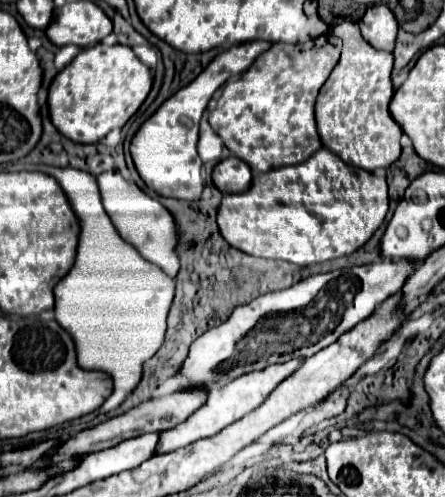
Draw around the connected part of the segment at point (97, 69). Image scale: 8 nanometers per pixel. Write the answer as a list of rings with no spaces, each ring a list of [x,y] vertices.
[[[104,45],[84,49],[66,65],[50,85],[48,107],[54,127],[76,143],[98,143],[112,129],[120,129],[140,109],[152,89],[150,69],[128,45]]]

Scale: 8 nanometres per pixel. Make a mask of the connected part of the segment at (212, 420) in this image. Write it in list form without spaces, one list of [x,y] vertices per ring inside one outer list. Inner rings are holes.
[[[292,359],[292,361],[282,363],[282,365],[270,365],[264,371],[246,373],[246,375],[230,381],[224,387],[210,389],[208,401],[204,403],[204,407],[196,409],[196,415],[190,415],[184,423],[180,423],[180,427],[174,427],[174,429],[160,433],[160,441],[156,445],[154,455],[162,455],[166,451],[176,451],[180,447],[188,447],[188,443],[194,443],[196,439],[206,439],[208,435],[216,435],[216,431],[222,431],[224,427],[236,423],[244,415],[248,415],[250,411],[260,407],[260,403],[264,403],[264,399],[274,391],[274,387],[278,387],[288,375],[292,375],[296,371],[298,363],[300,363],[298,359]]]

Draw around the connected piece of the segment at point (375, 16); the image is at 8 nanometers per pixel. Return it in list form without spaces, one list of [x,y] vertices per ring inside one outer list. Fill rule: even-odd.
[[[378,3],[368,7],[364,17],[360,19],[360,31],[362,37],[374,45],[376,49],[384,51],[394,51],[396,35],[398,35],[398,21],[394,13],[388,9],[388,5]]]

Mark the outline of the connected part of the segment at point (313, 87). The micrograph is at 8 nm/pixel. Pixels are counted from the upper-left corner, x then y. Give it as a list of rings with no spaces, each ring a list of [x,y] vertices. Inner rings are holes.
[[[328,33],[320,35],[314,41],[306,41],[304,47],[286,47],[282,43],[270,43],[270,49],[264,51],[248,71],[242,73],[240,81],[228,81],[222,97],[218,99],[218,107],[210,113],[210,125],[220,135],[224,145],[232,155],[242,159],[252,167],[252,171],[264,173],[284,165],[296,165],[306,161],[312,153],[322,147],[318,137],[316,119],[314,119],[314,103],[320,87],[326,83],[328,75],[336,67],[340,59],[342,41]]]

